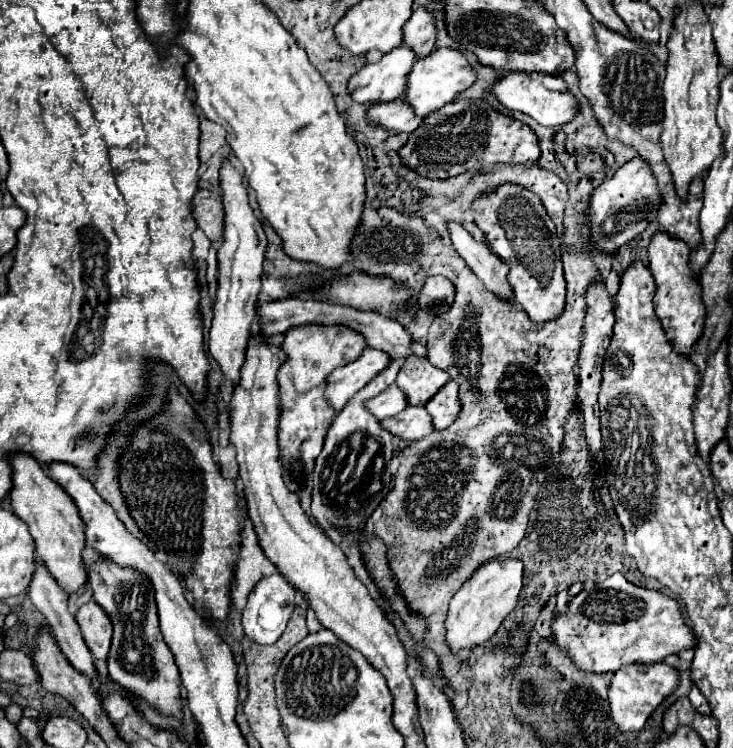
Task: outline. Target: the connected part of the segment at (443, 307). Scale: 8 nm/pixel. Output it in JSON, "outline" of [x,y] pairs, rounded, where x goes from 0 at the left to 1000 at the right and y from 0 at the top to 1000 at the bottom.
{"outline":[[[584,370],[573,397],[570,410],[584,421],[600,421],[614,413],[619,402],[619,381],[608,370]]]}

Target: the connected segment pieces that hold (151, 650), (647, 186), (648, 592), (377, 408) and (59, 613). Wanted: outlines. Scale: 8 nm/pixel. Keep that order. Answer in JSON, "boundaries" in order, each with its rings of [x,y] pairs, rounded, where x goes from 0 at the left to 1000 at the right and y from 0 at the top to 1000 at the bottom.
{"boundaries":[[[[139,745],[120,758],[120,771],[128,803],[145,817],[156,838],[153,865],[147,873],[147,902],[164,918],[188,934],[196,934],[216,953],[248,961],[246,900],[237,876],[218,846],[207,779],[202,779],[202,771],[191,769],[191,763],[158,758],[158,753]]],[[[865,210],[851,218],[835,239],[810,253],[805,274],[808,279],[802,282],[802,295],[808,320],[819,336],[840,338],[846,328],[870,317],[884,298],[895,293],[895,282],[900,279],[900,253],[895,250],[895,239],[889,239],[889,229],[884,229],[884,218],[879,218],[873,210]]],[[[849,766],[802,782],[780,798],[775,820],[756,825],[756,849],[764,868],[799,897],[829,900],[857,886],[900,886],[911,876],[950,865],[950,852],[936,836],[925,803],[889,787],[859,779]]],[[[535,512],[521,528],[516,528],[499,539],[505,552],[510,552],[518,563],[551,549],[554,541],[557,541],[557,533],[551,531],[551,523],[546,523],[546,517],[540,512]]],[[[49,755],[49,766],[46,766],[44,779],[41,779],[41,785],[38,785],[38,795],[41,795],[44,806],[49,809],[49,814],[65,828],[65,836],[68,836],[68,841],[71,841],[71,846],[74,846],[74,854],[76,854],[82,870],[90,876],[93,886],[95,886],[104,897],[109,897],[112,902],[117,902],[120,908],[131,908],[131,905],[134,905],[134,897],[131,897],[131,892],[128,892],[128,881],[126,881],[120,865],[117,865],[117,860],[115,860],[115,854],[112,854],[112,849],[109,849],[109,841],[106,841],[101,825],[98,825],[98,822],[93,820],[93,814],[90,814],[93,798],[90,798],[87,790],[82,790],[82,785],[79,785],[76,777],[71,774],[71,769],[65,769],[65,763],[63,763],[60,755]]]]}

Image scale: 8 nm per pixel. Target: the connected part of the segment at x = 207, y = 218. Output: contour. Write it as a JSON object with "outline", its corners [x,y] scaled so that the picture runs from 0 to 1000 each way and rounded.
{"outline":[[[270,253],[265,261],[265,293],[270,303],[281,311],[281,317],[289,325],[297,325],[306,309],[306,274],[300,258],[286,258],[278,253]]]}

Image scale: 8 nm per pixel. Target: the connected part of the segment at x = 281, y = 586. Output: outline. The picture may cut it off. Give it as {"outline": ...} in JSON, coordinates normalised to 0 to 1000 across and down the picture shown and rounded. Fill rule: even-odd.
{"outline":[[[366,769],[357,771],[338,795],[338,806],[330,820],[330,838],[333,849],[355,862],[371,862],[387,846],[387,838],[396,828],[401,814],[401,785],[385,769]]]}

